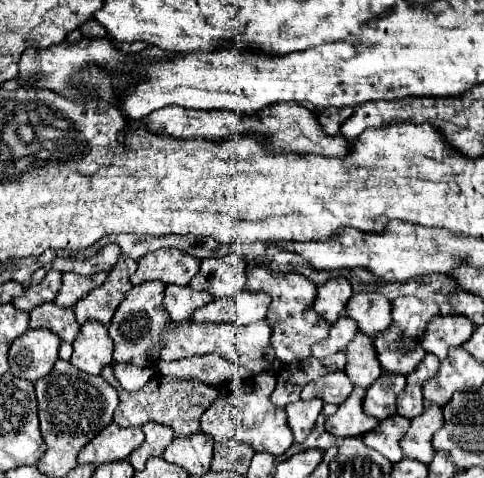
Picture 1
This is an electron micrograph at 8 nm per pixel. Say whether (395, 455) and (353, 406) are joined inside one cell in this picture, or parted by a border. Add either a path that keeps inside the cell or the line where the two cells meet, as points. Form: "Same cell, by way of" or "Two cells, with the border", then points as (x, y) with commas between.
Two cells, with the border (362, 437), (364, 437), (365, 434), (368, 434), (371, 430), (377, 429), (379, 421)

